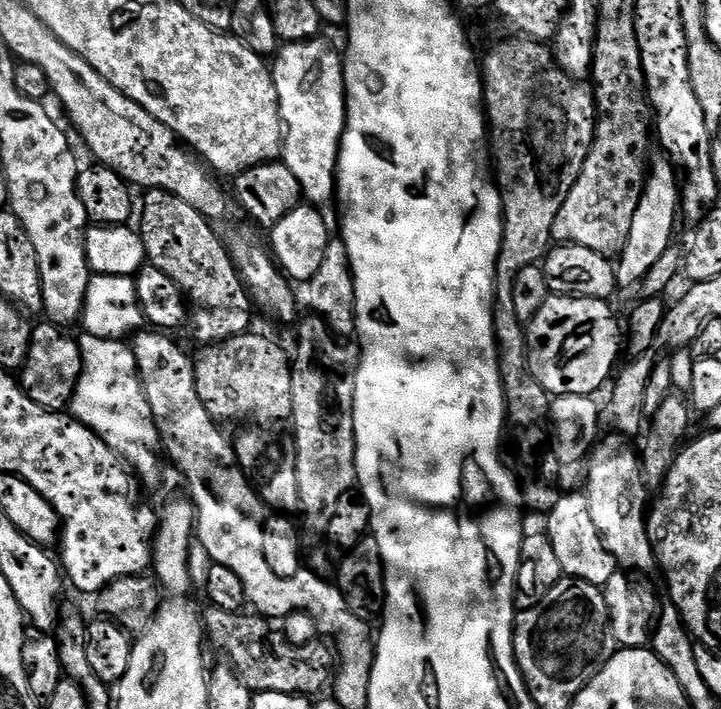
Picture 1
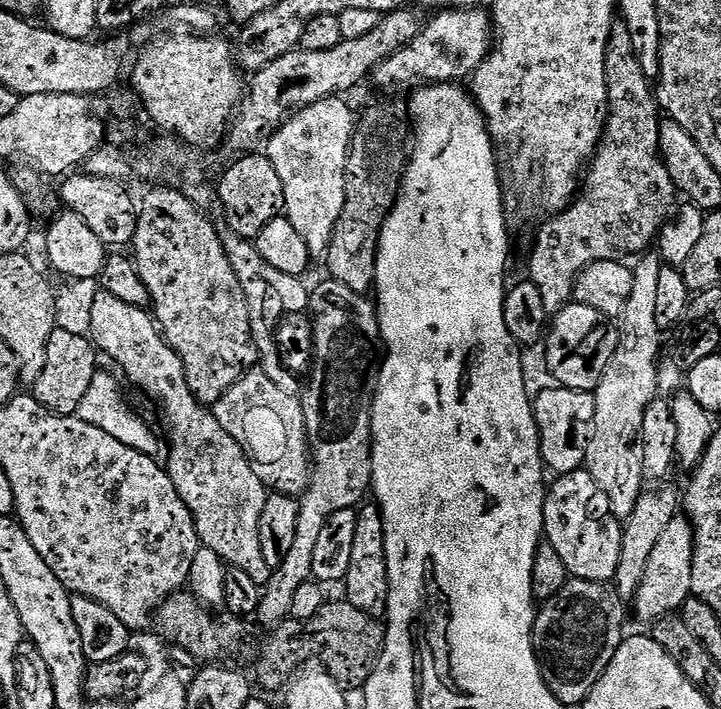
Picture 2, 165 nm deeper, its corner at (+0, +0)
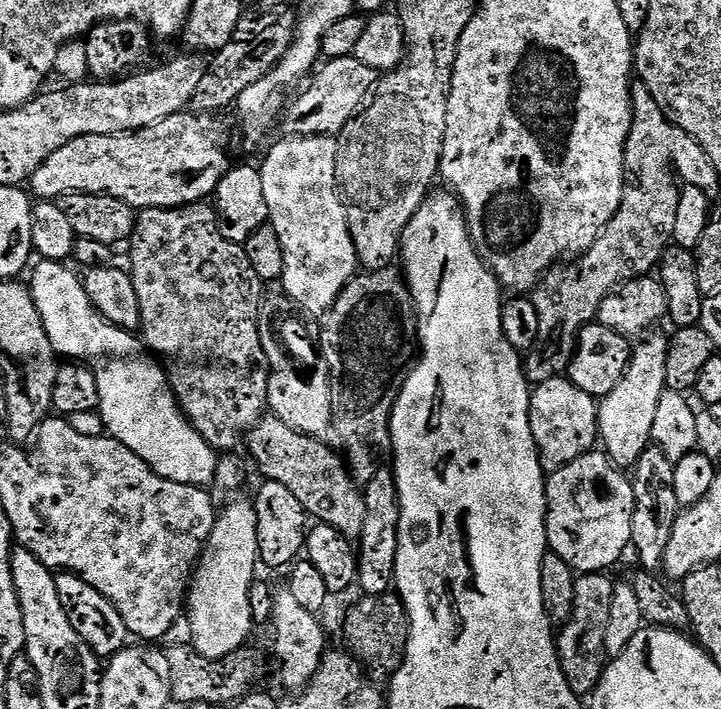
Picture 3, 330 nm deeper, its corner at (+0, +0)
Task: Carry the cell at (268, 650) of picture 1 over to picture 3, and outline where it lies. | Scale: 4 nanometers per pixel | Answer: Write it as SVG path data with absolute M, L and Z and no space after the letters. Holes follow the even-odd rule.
M395 591L383 592L378 597L363 595L345 614L342 631L347 651L366 669L373 681L391 681L402 666L408 649L408 611Z

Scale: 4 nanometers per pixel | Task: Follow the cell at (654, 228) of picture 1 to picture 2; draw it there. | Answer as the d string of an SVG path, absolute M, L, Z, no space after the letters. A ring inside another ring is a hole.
M656 254L635 261L634 286L622 313L624 325L621 323L618 328L620 341L594 393L596 413L584 455L584 468L600 488L600 496L608 499L607 511L621 522L634 510L646 484L639 442L642 414L646 414L646 406L658 396L656 383L660 380L662 329L658 326L657 295L661 267L662 261Z

